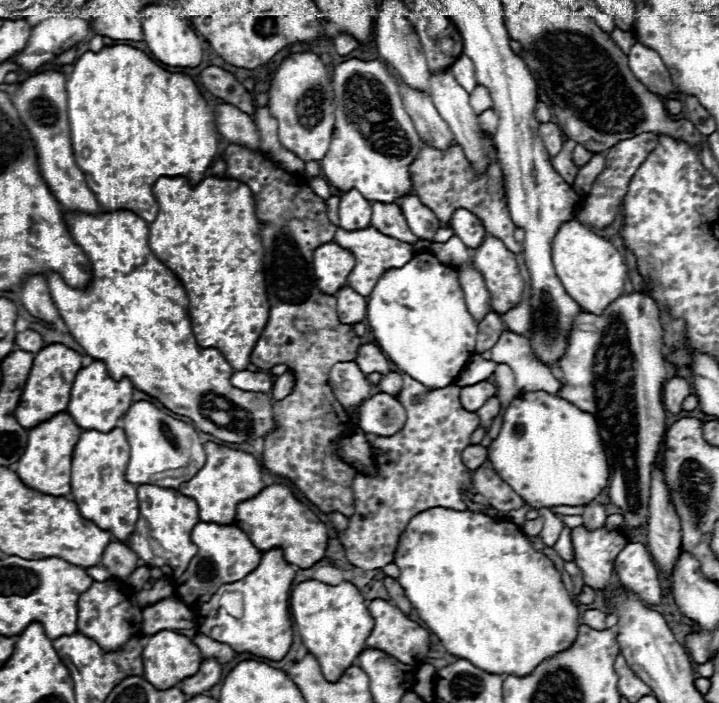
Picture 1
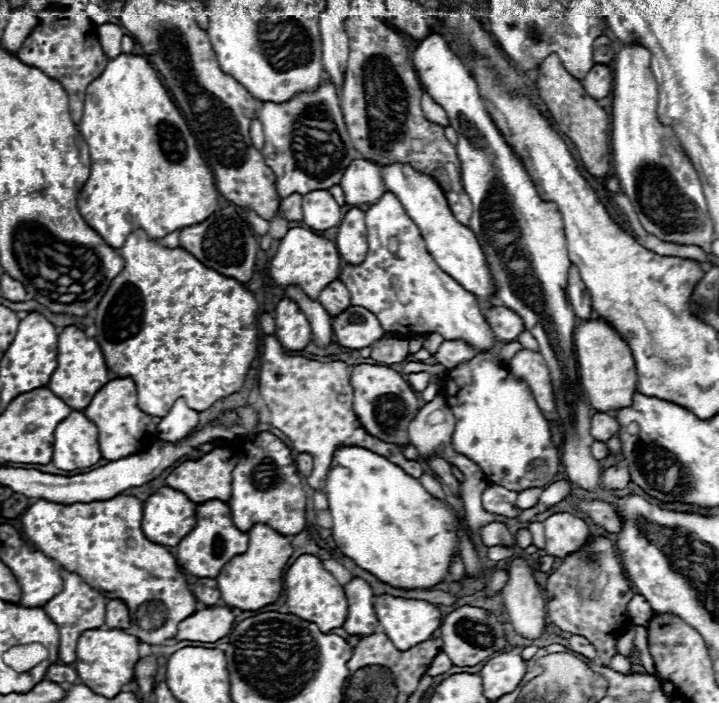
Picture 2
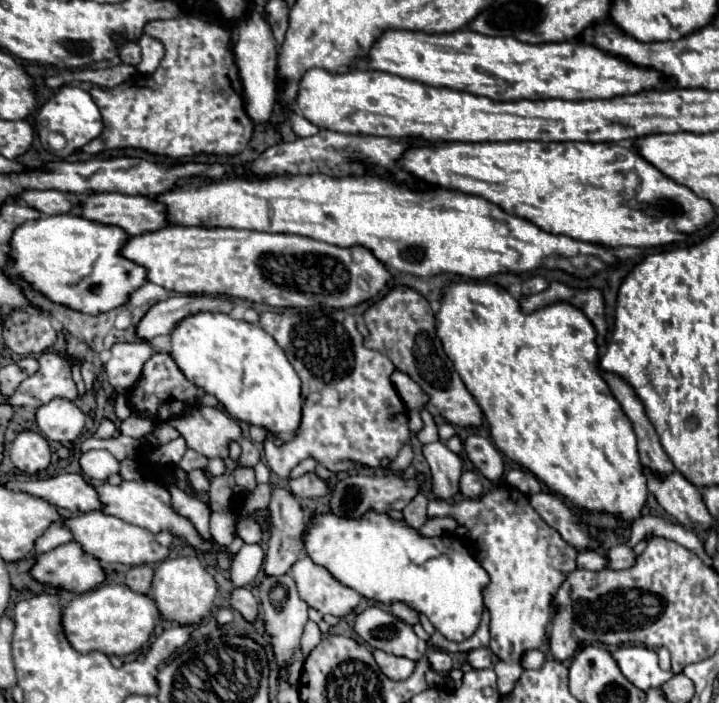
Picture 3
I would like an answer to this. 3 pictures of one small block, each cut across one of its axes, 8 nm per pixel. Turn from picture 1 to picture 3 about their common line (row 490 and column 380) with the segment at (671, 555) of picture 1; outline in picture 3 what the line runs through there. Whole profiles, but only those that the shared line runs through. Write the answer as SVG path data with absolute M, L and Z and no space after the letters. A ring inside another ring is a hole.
M374 650L374 660L380 666L380 670L392 680L406 680L414 672L414 666L416 666L416 662L408 658L398 658L382 650Z

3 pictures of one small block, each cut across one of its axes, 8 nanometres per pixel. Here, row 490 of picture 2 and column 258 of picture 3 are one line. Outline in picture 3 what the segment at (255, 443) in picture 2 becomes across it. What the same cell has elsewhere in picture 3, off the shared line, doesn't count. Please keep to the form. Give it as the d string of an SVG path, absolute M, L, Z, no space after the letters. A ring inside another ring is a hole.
M170 226L132 236L122 256L148 268L148 280L180 294L242 298L276 308L358 306L382 292L392 274L364 246L330 246L296 234L266 234L234 228Z

